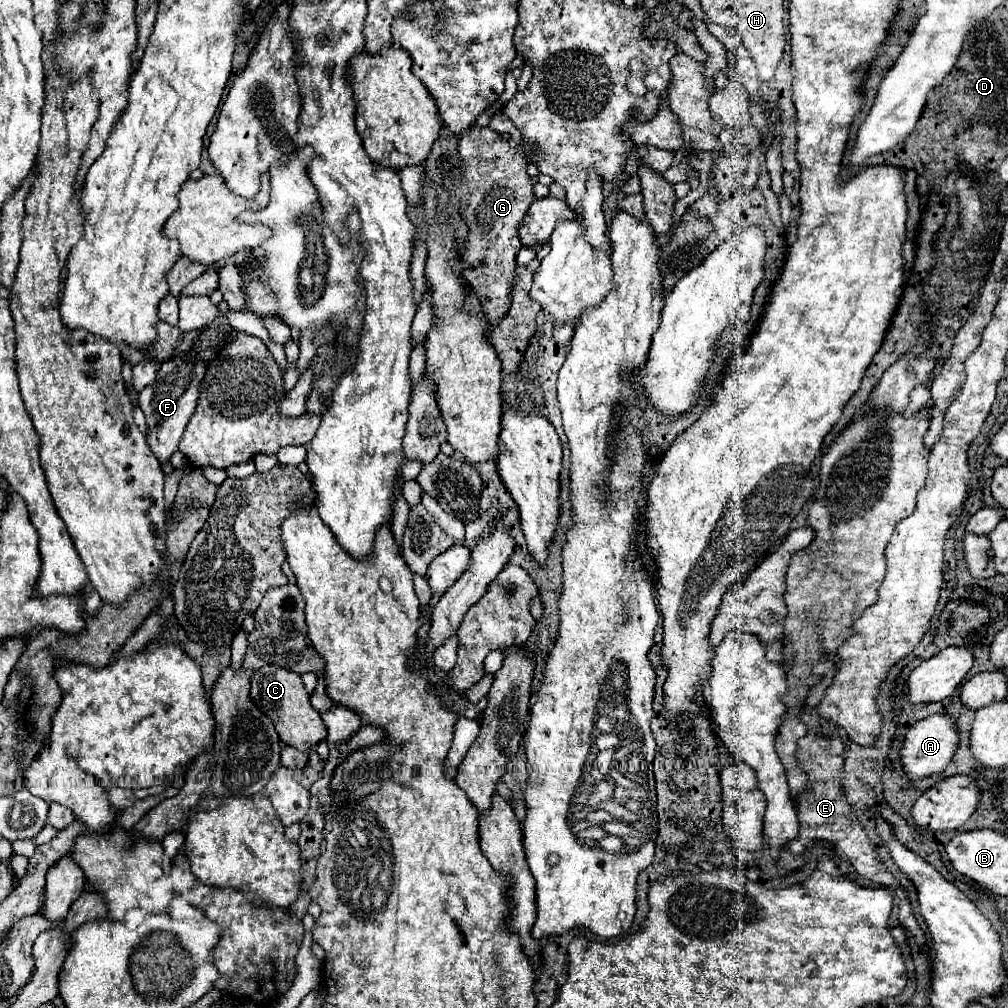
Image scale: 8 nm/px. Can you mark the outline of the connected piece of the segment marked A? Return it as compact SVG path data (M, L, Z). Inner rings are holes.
M932 714L928 718L916 722L914 726L910 726L904 746L900 750L900 760L902 760L902 766L908 774L908 778L920 780L920 778L926 778L932 774L940 774L952 760L954 752L958 750L958 744L960 744L960 736L958 736L956 720L948 714Z

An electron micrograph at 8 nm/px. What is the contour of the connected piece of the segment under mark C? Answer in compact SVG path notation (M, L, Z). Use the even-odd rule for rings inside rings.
M262 666L250 678L250 694L252 694L252 702L258 704L258 708L266 716L270 716L272 724L276 724L274 728L282 744L292 746L300 752L308 752L312 746L320 744L326 738L328 732L320 718L320 712L312 708L310 696L302 684L302 678L296 672L278 666Z

